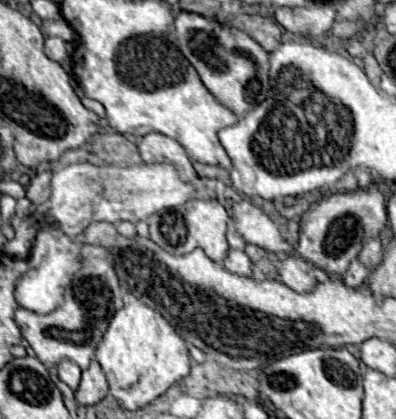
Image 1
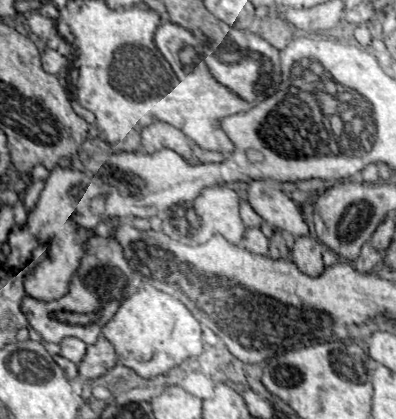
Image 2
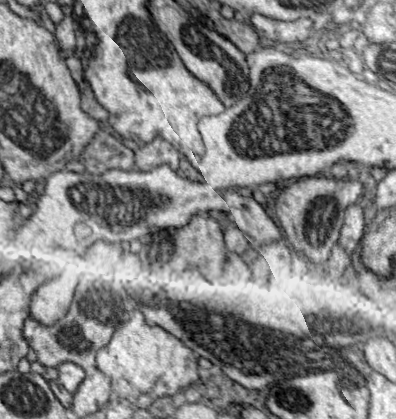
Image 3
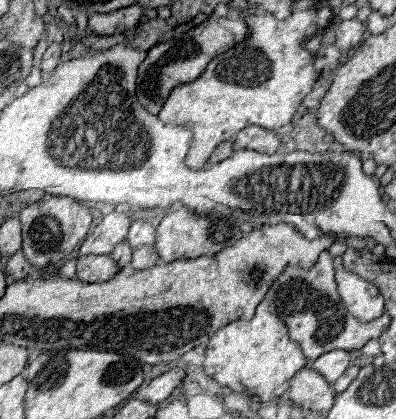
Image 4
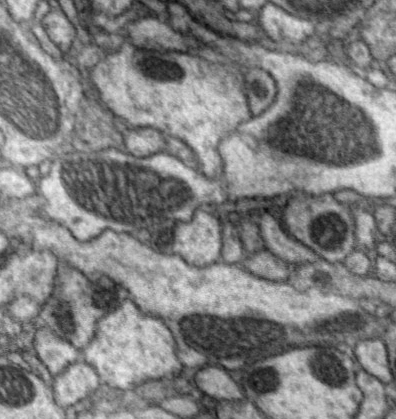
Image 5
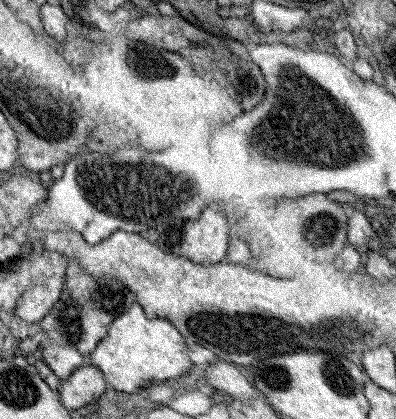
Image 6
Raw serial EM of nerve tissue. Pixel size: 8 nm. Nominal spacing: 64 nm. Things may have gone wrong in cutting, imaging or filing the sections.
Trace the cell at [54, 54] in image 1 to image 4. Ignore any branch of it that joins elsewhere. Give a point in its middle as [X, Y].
[349, 32]

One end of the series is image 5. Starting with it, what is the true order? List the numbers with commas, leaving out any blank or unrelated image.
5, 6, 4, 3, 2, 1

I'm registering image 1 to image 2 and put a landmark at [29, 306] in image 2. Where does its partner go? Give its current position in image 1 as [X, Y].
[22, 319]

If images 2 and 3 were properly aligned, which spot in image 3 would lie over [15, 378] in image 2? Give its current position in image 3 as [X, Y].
[14, 410]

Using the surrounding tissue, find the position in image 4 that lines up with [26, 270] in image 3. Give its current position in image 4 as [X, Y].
[388, 268]

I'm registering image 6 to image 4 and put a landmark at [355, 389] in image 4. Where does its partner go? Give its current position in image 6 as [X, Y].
[42, 389]

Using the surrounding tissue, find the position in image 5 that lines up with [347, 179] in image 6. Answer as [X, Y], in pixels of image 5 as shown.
[354, 176]

